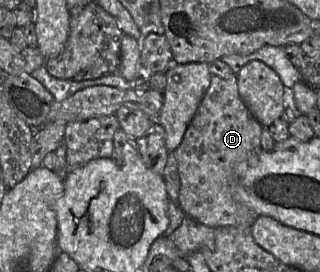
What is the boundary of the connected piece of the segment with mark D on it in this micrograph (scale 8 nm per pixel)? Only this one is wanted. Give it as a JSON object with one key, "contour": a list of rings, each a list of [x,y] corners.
{"contour":[[[235,73],[229,78],[212,75],[210,86],[189,123],[181,144],[173,152],[180,177],[177,204],[186,216],[211,228],[251,227],[259,215],[238,199],[237,182],[248,169],[250,156],[261,149],[262,129],[263,126],[251,114],[239,95]]]}

